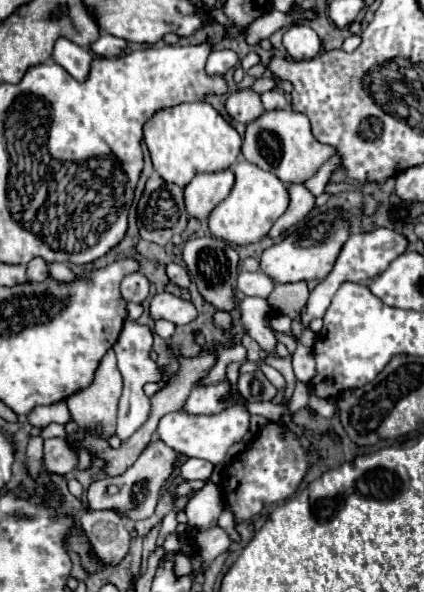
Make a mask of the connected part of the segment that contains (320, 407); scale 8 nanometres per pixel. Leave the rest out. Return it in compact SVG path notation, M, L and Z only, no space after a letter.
M308 388L308 404L310 404L320 416L326 416L326 418L336 412L336 406L334 406L332 402L326 402L326 400L318 398L310 388Z

